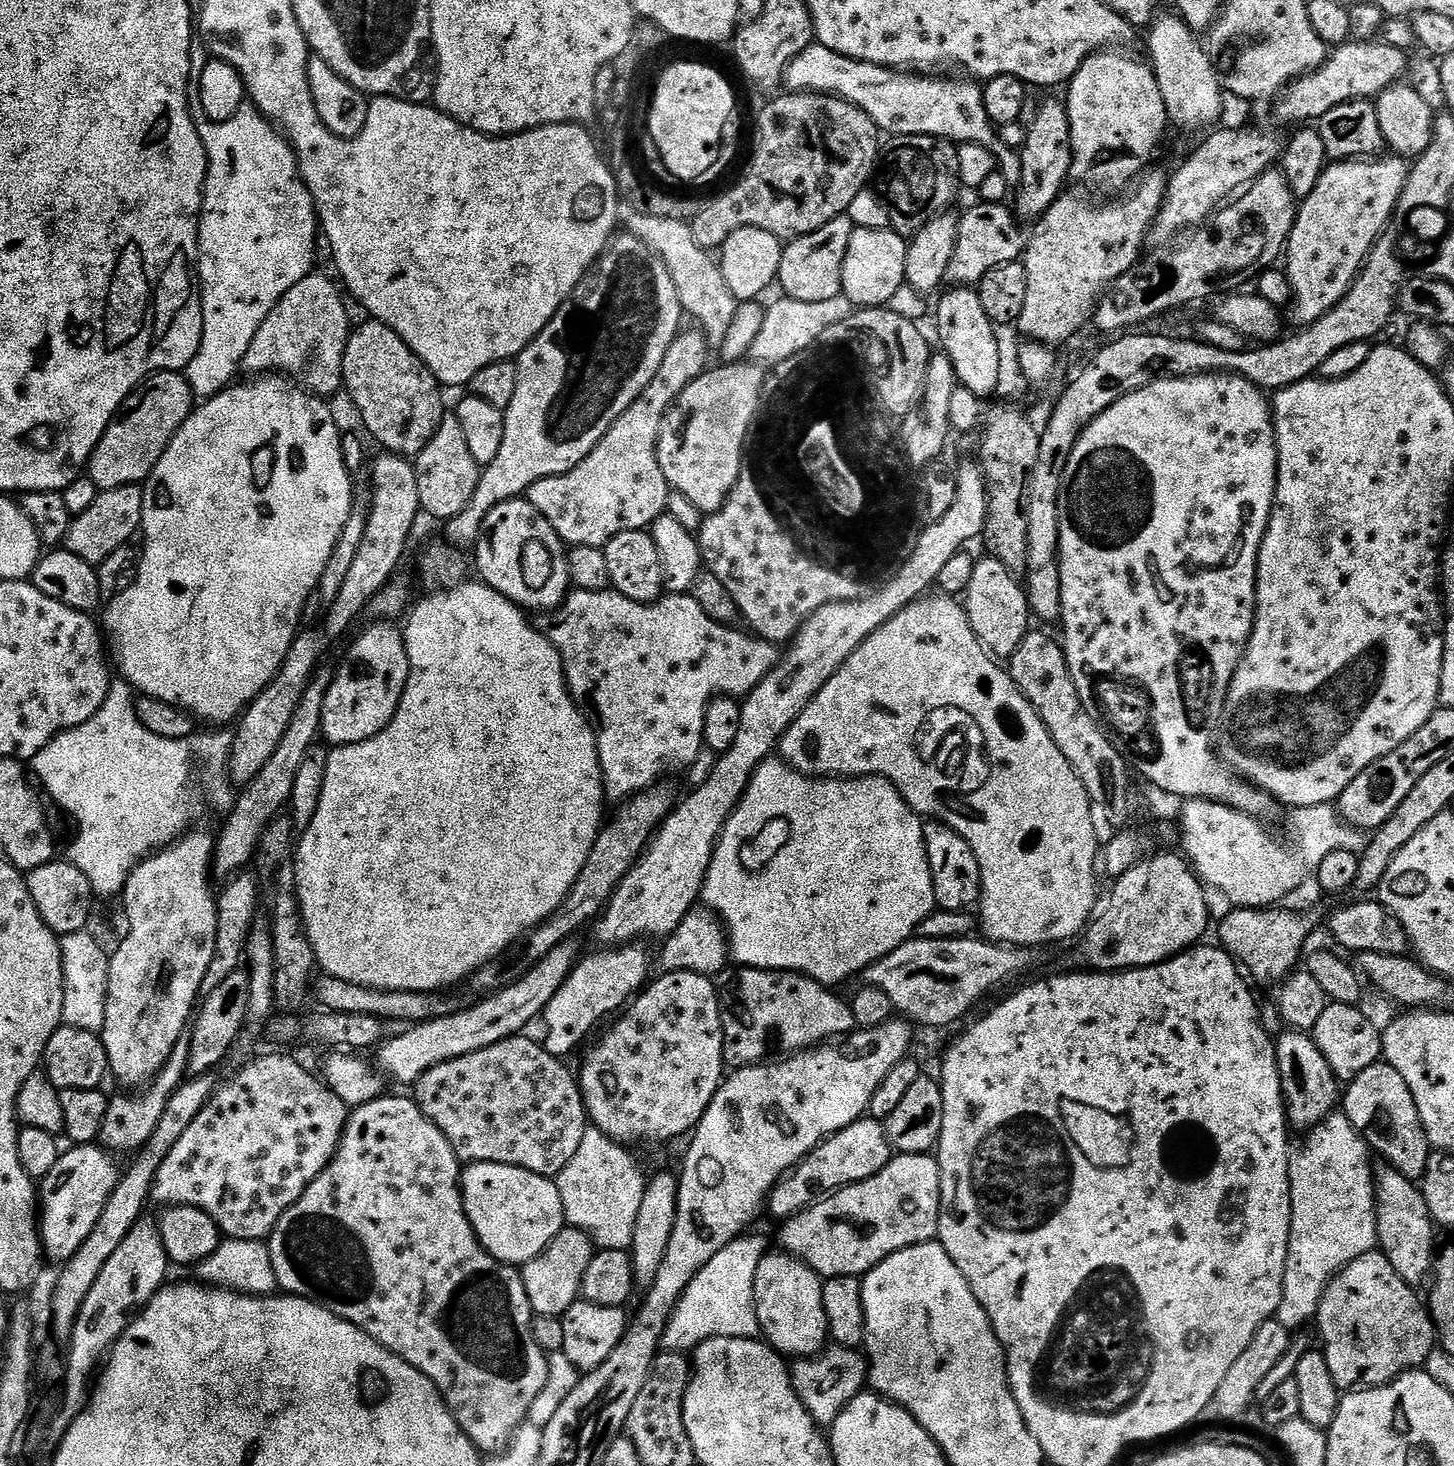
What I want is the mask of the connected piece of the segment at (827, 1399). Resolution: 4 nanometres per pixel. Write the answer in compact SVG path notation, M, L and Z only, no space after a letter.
M828 1346L817 1355L797 1359L791 1365L790 1371L792 1385L796 1388L808 1413L816 1419L817 1424L830 1426L838 1418L838 1414L842 1414L845 1406L859 1392L865 1391L868 1362L857 1349Z

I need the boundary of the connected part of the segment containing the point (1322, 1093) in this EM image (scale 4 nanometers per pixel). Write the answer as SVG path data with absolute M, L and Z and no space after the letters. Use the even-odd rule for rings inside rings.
M1284 1030L1279 1037L1275 1037L1276 1061L1278 1062L1278 1074L1280 1075L1280 1085L1284 1095L1284 1111L1288 1114L1288 1123L1293 1129L1301 1128L1307 1130L1318 1126L1327 1116L1331 1116L1337 1111L1338 1101L1342 1096L1342 1088L1338 1083L1335 1074L1330 1070L1330 1064L1326 1058L1322 1058L1322 1052L1312 1041L1311 1035L1306 1032L1295 1030Z

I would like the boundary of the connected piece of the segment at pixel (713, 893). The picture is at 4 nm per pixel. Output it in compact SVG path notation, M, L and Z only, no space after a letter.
M769 758L754 770L748 789L740 804L732 811L724 833L716 843L708 873L704 879L703 907L716 913L728 934L728 950L733 961L745 968L801 972L819 984L837 986L851 976L859 977L864 969L886 958L898 946L917 935L920 924L936 908L934 882L930 878L930 862L926 858L925 821L902 798L902 794L884 776L853 776L851 778L809 778L785 764L783 759Z

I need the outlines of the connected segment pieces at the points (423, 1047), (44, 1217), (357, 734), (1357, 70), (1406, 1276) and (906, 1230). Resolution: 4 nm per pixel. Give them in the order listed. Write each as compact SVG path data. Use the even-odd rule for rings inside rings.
M573 938L562 942L562 946L554 946L526 978L518 978L510 986L477 999L469 1008L461 1007L437 1020L427 1020L425 1024L414 1024L405 1027L396 1037L385 1039L375 1049L374 1064L389 1081L397 1080L400 1084L415 1085L417 1080L434 1066L447 1060L462 1058L466 1054L474 1054L478 1050L486 1050L486 1046L494 1046L494 1042L502 1042L511 1036L519 1036L532 1023L543 1017L546 1006L550 1006L550 998L558 994L562 982L576 967L581 959L579 939Z
M77 1144L61 1151L58 1162L38 1184L38 1219L40 1243L49 1261L67 1262L70 1257L90 1238L90 1230L102 1218L110 1194L118 1186L122 1168L116 1165L113 1153L91 1144Z
M376 622L348 648L340 669L336 668L325 705L322 706L321 728L329 745L357 744L374 738L394 718L406 690L410 662L404 645L404 634L388 622Z
M1349 39L1346 44L1337 44L1329 51L1327 60L1320 68L1299 76L1280 93L1276 104L1276 116L1284 124L1304 126L1318 122L1334 106L1342 106L1351 100L1372 100L1385 89L1392 87L1410 68L1407 51L1372 40Z
M1387 1166L1375 1169L1376 1177L1376 1243L1378 1251L1390 1258L1390 1266L1398 1270L1398 1278L1407 1284L1420 1286L1434 1272L1434 1261L1438 1255L1437 1229L1426 1210L1424 1193L1413 1181L1407 1180L1398 1170Z
M893 1155L892 1160L878 1174L866 1178L839 1192L817 1199L810 1208L797 1216L787 1217L780 1228L779 1247L789 1256L796 1256L810 1265L821 1278L830 1276L863 1277L887 1256L915 1244L926 1244L937 1239L940 1217L940 1162L935 1155Z

